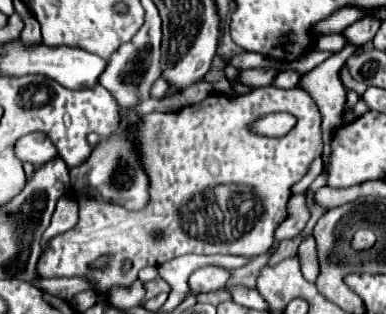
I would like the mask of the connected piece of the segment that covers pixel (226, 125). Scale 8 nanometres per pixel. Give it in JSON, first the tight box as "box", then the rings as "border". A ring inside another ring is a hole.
{"box":[37,87,323,295],"border":[[[263,87],[241,97],[211,93],[199,105],[189,105],[175,113],[143,115],[137,125],[123,129],[123,135],[133,139],[143,171],[147,173],[147,207],[129,213],[97,197],[75,193],[79,221],[71,231],[47,243],[37,265],[39,277],[87,277],[97,293],[107,295],[111,287],[131,287],[143,267],[159,267],[185,253],[221,253],[247,259],[263,255],[275,241],[275,227],[285,219],[291,185],[323,153],[319,109],[297,87]],[[275,111],[287,111],[297,117],[297,125],[285,137],[271,139],[247,131],[251,119]],[[153,229],[163,229],[165,237],[151,239],[149,231]],[[99,257],[109,257],[105,267],[93,265]],[[125,259],[131,259],[133,267],[127,275],[121,275],[121,261]]]}

